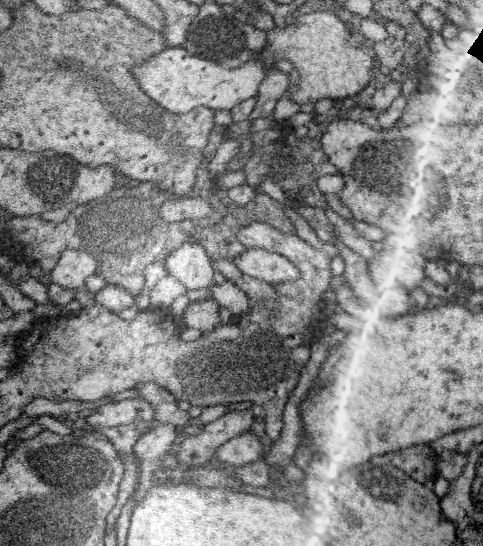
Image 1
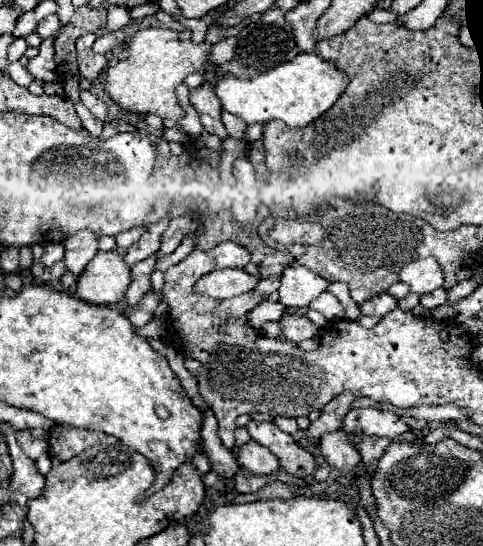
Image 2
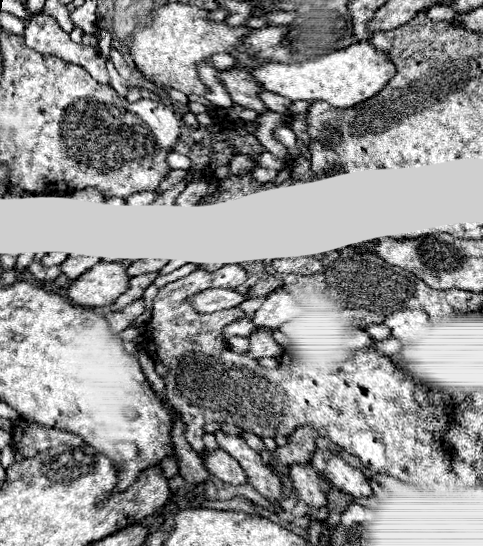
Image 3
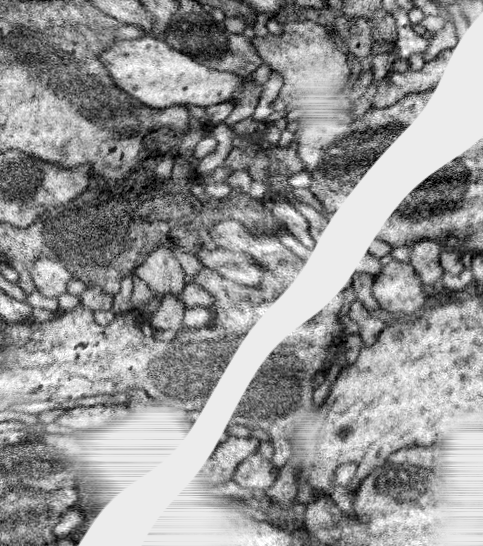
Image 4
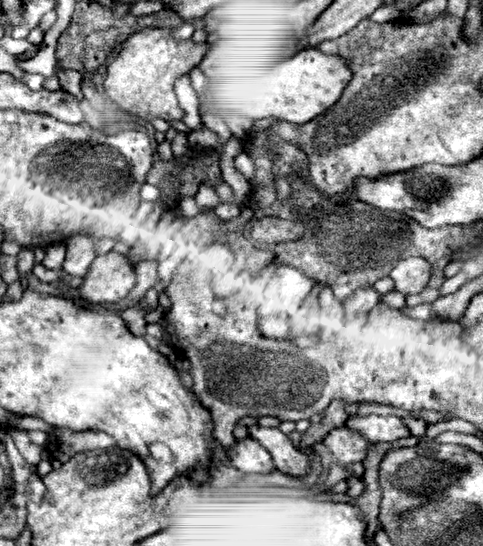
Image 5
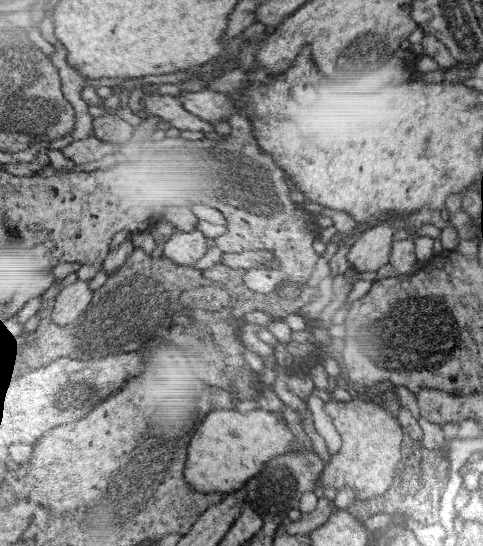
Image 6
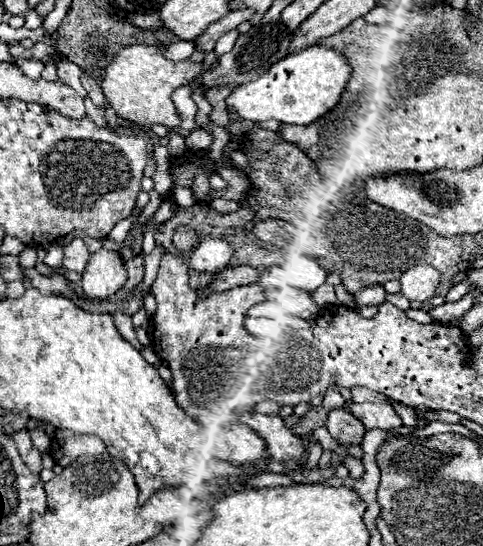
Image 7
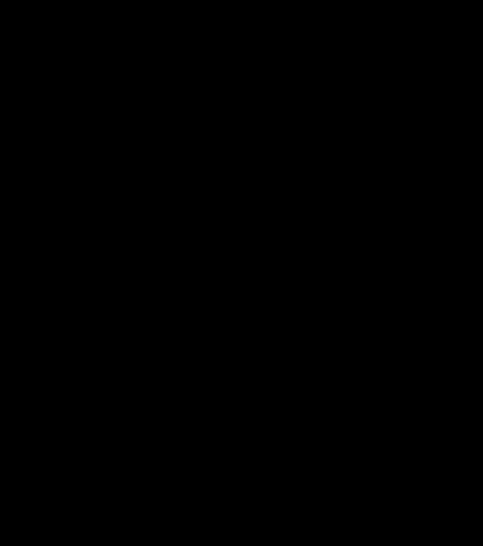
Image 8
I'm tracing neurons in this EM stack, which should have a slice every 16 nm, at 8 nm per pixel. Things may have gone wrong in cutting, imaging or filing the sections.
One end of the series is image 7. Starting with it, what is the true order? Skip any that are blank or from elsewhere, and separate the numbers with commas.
7, 6, 5, 4, 3, 2, 1

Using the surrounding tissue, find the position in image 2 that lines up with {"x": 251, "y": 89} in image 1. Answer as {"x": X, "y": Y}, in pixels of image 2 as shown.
{"x": 226, "y": 102}

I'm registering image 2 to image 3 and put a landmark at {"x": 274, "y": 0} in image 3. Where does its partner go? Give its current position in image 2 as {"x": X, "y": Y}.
{"x": 220, "y": 16}

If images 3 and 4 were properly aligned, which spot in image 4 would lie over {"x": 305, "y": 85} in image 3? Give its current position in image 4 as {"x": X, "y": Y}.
{"x": 200, "y": 90}

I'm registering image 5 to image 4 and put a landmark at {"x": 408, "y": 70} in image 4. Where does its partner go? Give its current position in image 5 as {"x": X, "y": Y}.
{"x": 44, "y": 89}

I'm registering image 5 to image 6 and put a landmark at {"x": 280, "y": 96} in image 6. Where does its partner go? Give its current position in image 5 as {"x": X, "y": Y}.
{"x": 184, "y": 457}

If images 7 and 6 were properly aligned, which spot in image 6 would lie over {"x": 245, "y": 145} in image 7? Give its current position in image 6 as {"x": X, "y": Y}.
{"x": 257, "y": 381}

